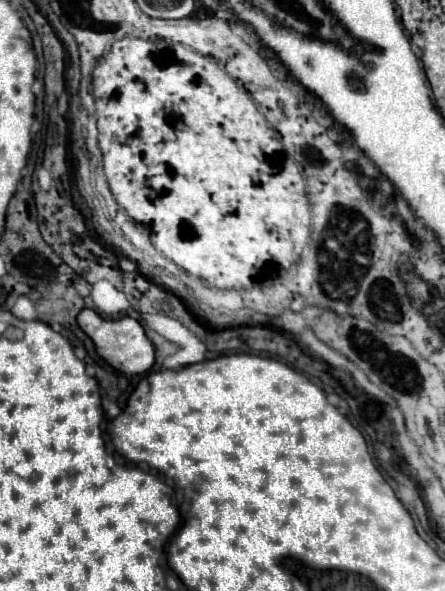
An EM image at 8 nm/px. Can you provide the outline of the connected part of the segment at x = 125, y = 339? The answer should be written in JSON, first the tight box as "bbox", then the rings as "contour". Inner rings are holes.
{"bbox":[77,309,155,375],"contour":[[[83,309],[77,315],[77,323],[79,327],[91,337],[97,355],[107,361],[113,369],[127,373],[127,375],[137,375],[137,373],[145,373],[151,369],[153,361],[155,361],[155,349],[151,345],[151,341],[145,337],[143,327],[139,325],[139,321],[131,319],[131,317],[121,317],[117,321],[113,319],[103,319],[99,313],[95,313],[93,309]]]}

